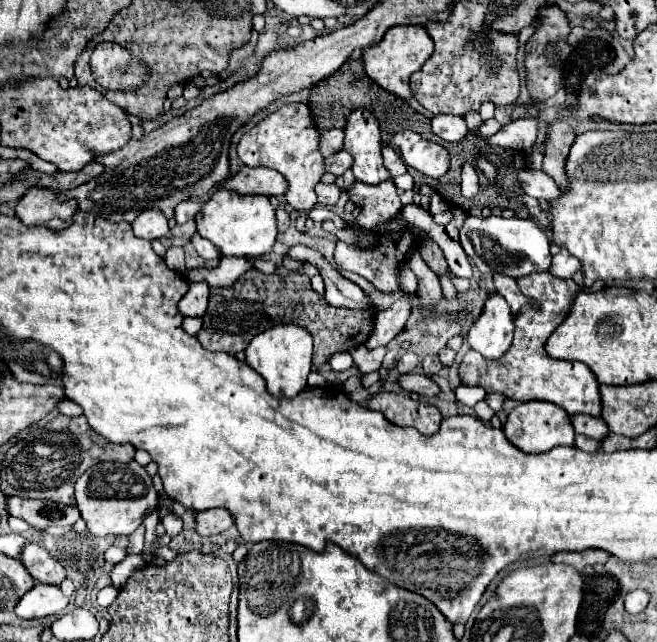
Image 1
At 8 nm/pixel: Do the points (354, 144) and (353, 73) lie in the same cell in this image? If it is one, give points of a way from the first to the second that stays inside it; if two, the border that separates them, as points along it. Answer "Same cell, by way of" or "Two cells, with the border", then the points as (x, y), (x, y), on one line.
Two cells, with the border (344, 129), (349, 116), (355, 110), (370, 110), (371, 114), (375, 115), (377, 122), (380, 124), (382, 143)

